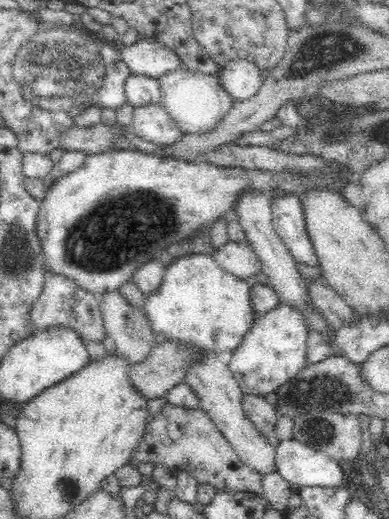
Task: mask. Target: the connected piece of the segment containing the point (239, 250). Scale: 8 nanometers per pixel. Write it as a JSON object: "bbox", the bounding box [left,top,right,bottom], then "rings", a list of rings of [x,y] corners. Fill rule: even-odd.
{"bbox":[214,241,260,279],"rings":[[[227,241],[214,253],[219,266],[235,276],[246,279],[260,270],[260,262],[248,242]]]}

